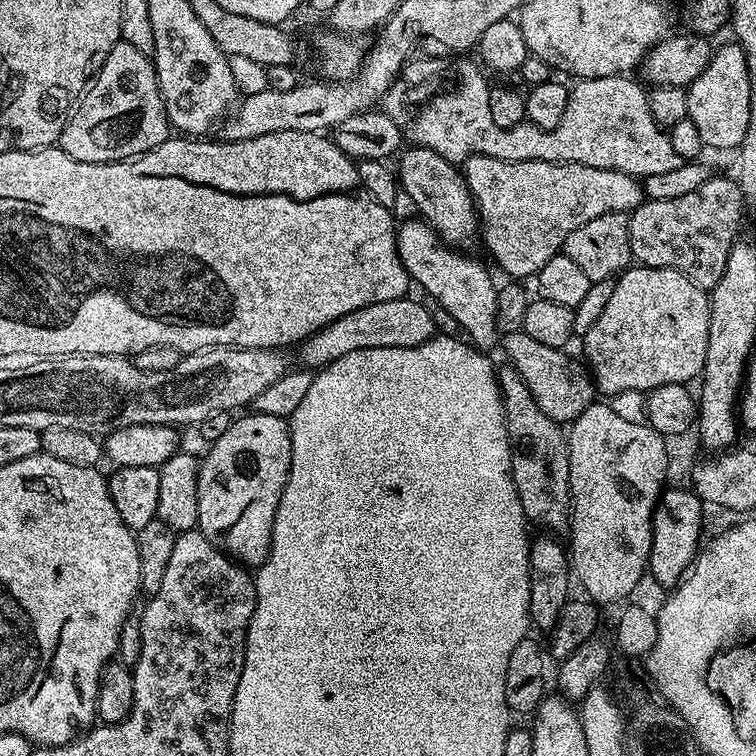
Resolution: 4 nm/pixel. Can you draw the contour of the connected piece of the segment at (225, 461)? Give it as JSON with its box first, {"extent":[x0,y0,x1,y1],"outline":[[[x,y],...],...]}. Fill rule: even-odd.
{"extent":[198,411,292,566],"outline":[[[253,411],[252,416],[233,419],[230,430],[222,438],[211,441],[204,460],[199,461],[198,530],[225,556],[244,566],[259,566],[270,554],[272,527],[282,490],[292,465],[292,430],[288,420]]]}

